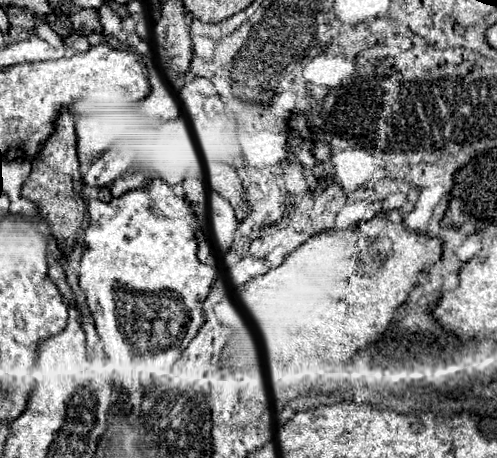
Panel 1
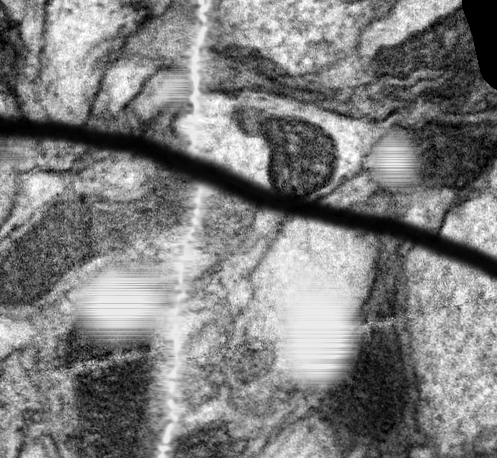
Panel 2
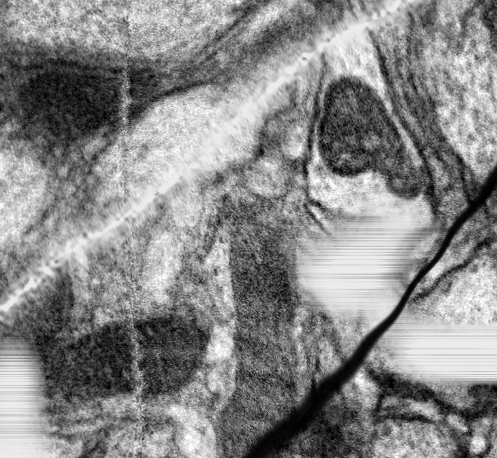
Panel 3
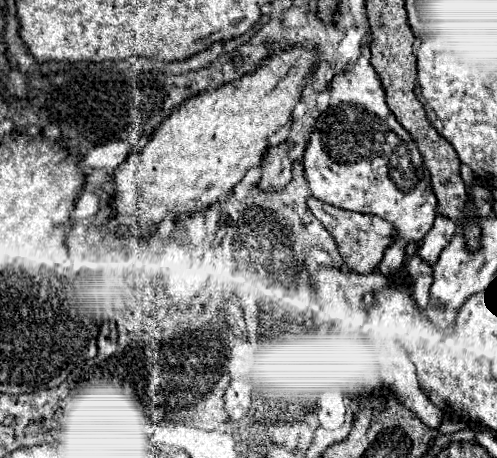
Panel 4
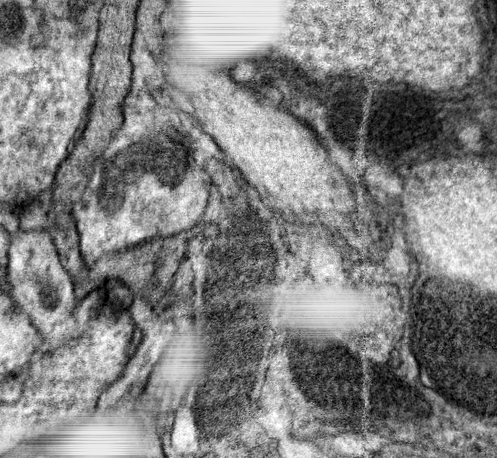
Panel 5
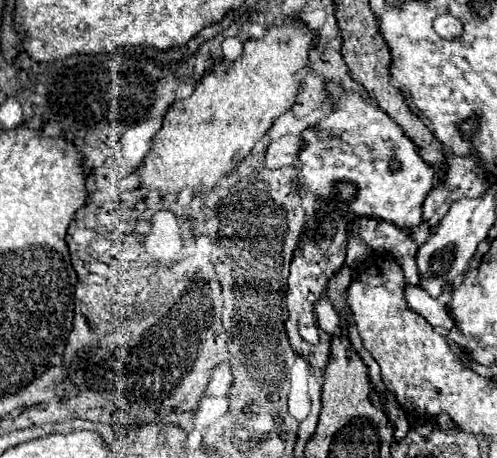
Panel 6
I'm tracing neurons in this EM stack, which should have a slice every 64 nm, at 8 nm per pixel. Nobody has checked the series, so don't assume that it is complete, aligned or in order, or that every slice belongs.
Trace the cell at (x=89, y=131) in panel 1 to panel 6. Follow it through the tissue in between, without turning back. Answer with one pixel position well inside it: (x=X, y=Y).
(x=445, y=257)

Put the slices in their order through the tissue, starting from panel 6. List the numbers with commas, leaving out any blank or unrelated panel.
6, 5, 4, 3, 2, 1

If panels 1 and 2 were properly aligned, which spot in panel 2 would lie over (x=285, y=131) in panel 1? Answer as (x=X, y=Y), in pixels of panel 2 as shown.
(x=120, y=262)

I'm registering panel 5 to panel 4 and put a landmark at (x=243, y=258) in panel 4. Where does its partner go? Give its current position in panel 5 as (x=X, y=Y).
(x=265, y=278)

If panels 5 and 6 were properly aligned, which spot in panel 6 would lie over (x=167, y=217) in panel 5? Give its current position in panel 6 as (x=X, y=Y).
(x=329, y=194)

